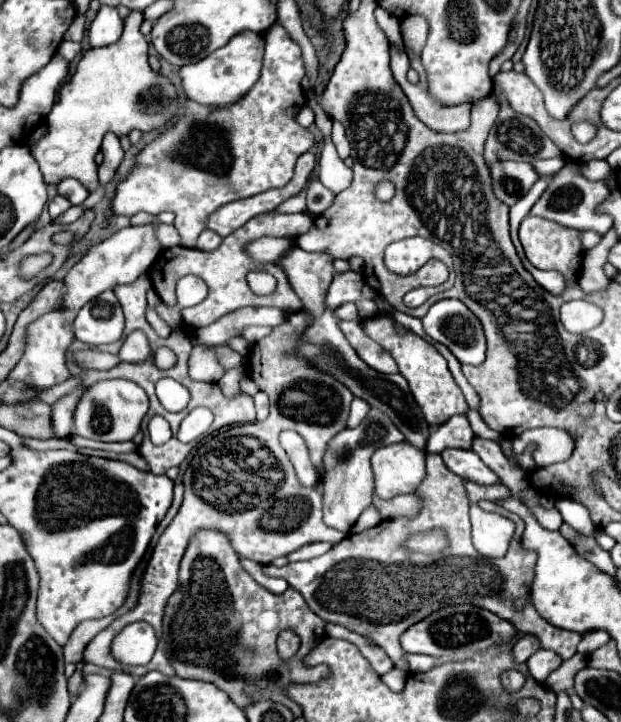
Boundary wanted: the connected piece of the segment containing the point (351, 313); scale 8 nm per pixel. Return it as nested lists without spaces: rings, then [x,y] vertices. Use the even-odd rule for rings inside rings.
[[[347,303],[343,307],[339,307],[339,311],[335,311],[335,315],[343,321],[351,321],[358,317],[358,310],[355,303]]]

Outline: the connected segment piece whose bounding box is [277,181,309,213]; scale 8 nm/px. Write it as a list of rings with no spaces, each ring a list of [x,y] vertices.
[[[309,181],[305,183],[305,189],[301,189],[301,193],[299,193],[299,195],[295,195],[295,197],[287,199],[285,203],[281,203],[277,211],[281,211],[281,213],[297,213],[297,211],[303,211],[303,209],[305,209],[305,195],[307,195],[307,185],[309,185]]]

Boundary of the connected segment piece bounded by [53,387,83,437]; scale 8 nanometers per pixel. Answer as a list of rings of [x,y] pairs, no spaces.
[[[77,387],[71,395],[59,399],[59,403],[53,405],[53,429],[59,437],[69,437],[73,433],[73,413],[81,393],[83,387]]]

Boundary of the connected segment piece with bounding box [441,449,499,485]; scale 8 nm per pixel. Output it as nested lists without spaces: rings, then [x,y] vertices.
[[[445,449],[441,453],[441,457],[443,457],[445,465],[453,473],[457,473],[459,477],[463,477],[463,479],[469,477],[471,481],[475,481],[479,485],[495,485],[495,483],[499,483],[499,477],[491,469],[487,469],[483,465],[483,461],[479,461],[479,457],[473,451]]]

